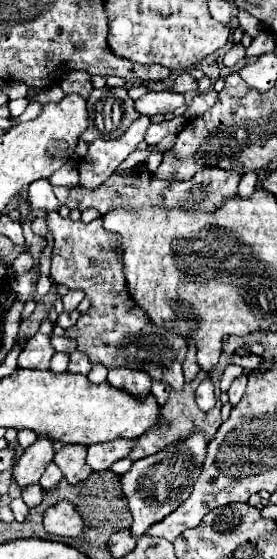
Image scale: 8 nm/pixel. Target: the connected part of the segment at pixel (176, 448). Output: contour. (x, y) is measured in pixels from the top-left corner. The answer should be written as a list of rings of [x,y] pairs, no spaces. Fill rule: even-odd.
[[[192,433],[190,437],[164,447],[160,453],[138,459],[134,467],[122,475],[122,491],[128,497],[128,505],[134,517],[130,527],[132,537],[138,539],[150,525],[162,521],[168,513],[184,503],[184,499],[192,493],[192,483],[196,483],[196,477],[200,477],[200,469],[206,459],[206,445],[206,433]]]

